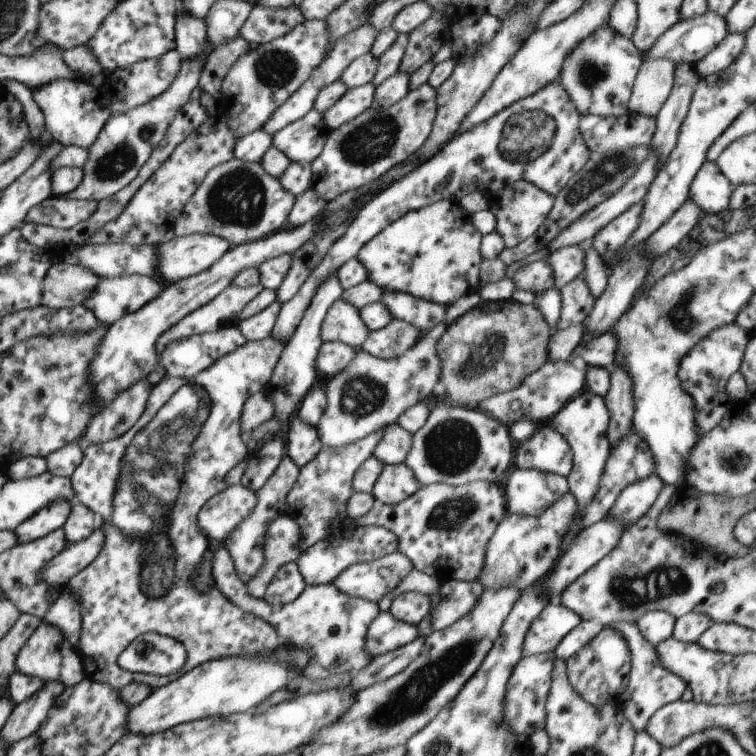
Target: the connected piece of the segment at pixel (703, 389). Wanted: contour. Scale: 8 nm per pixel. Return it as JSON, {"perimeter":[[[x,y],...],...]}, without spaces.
{"perimeter":[[[735,322],[730,323],[715,328],[681,360],[677,374],[678,380],[695,402],[695,425],[700,437],[716,428],[726,414],[729,396],[726,385],[729,378],[739,370],[749,339],[743,328],[740,328]]]}

